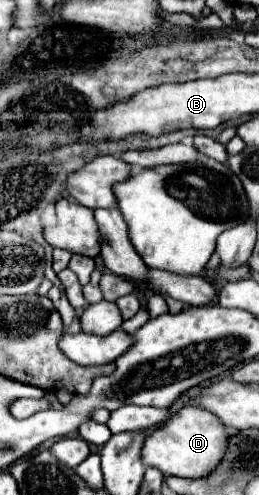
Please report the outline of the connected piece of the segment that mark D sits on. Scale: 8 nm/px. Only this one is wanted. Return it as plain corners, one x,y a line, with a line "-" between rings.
182,406
162,426
148,432
140,454
146,466
158,468
162,474
200,478
208,476
212,468
216,468
216,464
222,460
226,452
226,440
228,428
212,412
198,406

